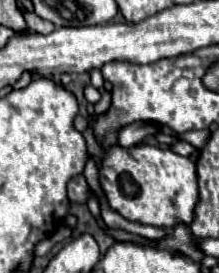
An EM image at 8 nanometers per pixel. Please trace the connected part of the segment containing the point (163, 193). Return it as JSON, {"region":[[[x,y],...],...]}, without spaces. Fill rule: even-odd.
{"region":[[[115,145],[107,149],[99,177],[111,209],[129,221],[171,229],[175,225],[189,227],[195,219],[195,205],[199,203],[195,163],[171,149],[159,149],[155,145],[123,149]]]}

